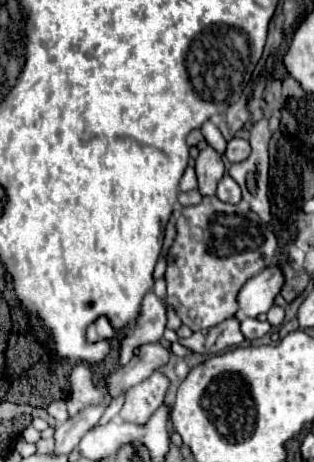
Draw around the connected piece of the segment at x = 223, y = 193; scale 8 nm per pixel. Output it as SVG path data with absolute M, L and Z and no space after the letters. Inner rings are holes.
M224 174L224 178L218 182L218 192L216 196L220 200L226 200L230 204L238 204L242 200L242 190L238 186L238 182L230 176L230 174Z

